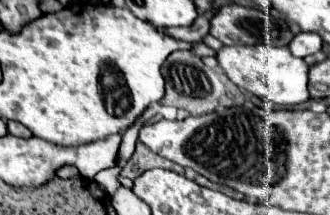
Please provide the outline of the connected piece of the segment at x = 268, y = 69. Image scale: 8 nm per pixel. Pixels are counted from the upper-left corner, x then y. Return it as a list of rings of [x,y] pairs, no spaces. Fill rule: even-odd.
[[[234,44],[234,46],[222,46],[216,52],[218,64],[226,70],[226,76],[240,88],[248,88],[252,94],[272,102],[274,106],[294,106],[302,104],[310,98],[308,94],[308,64],[302,58],[296,58],[290,54],[288,48],[278,46],[266,46],[266,44]]]

